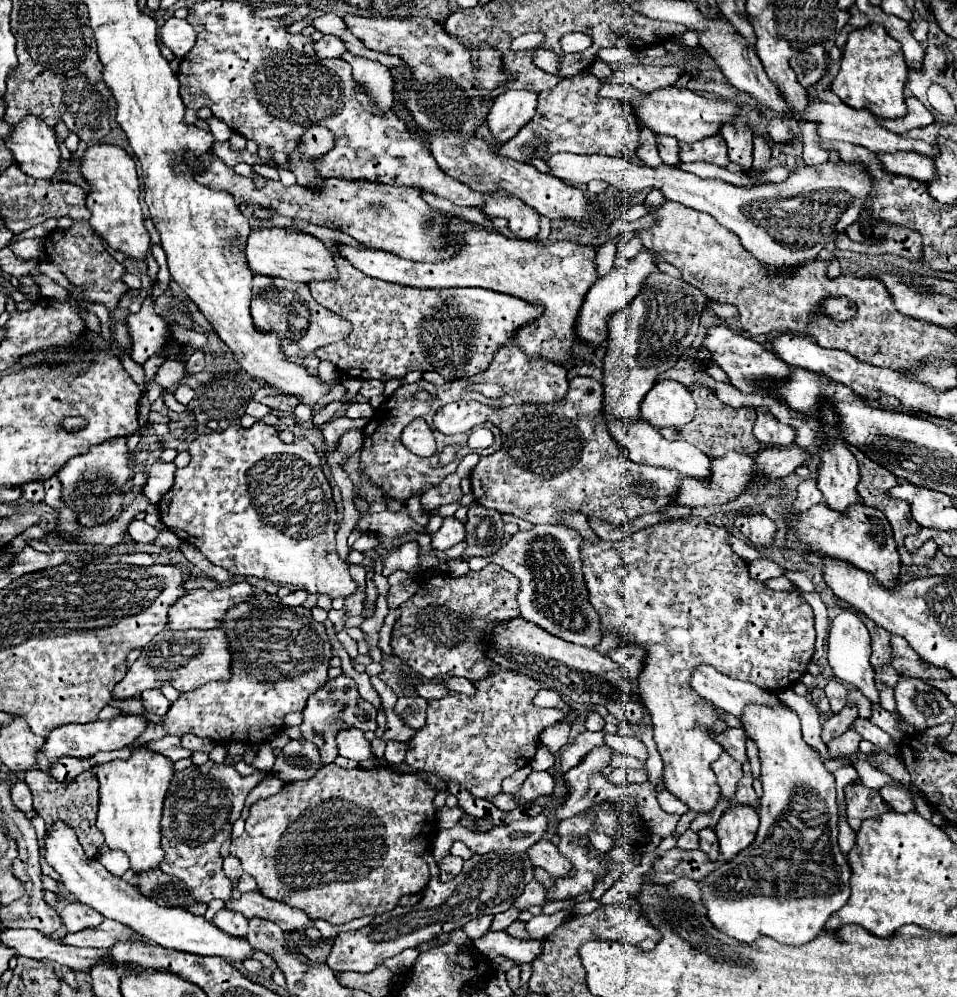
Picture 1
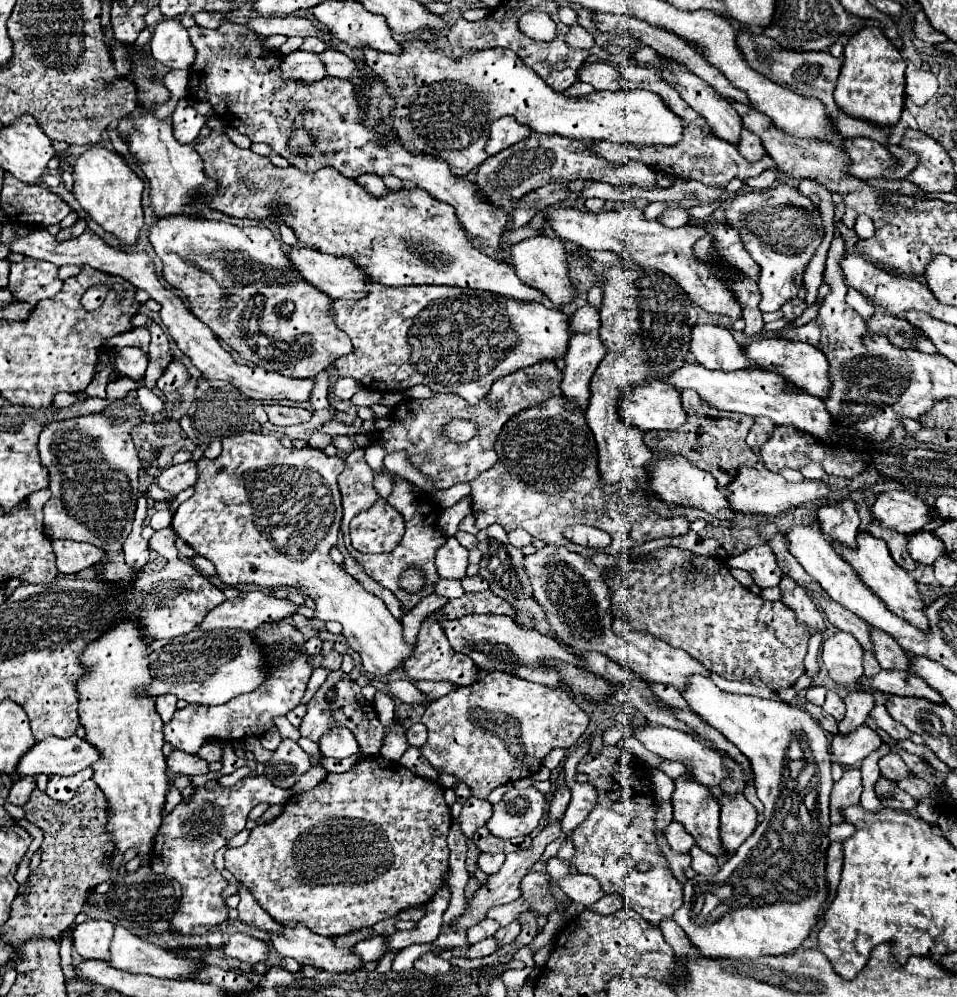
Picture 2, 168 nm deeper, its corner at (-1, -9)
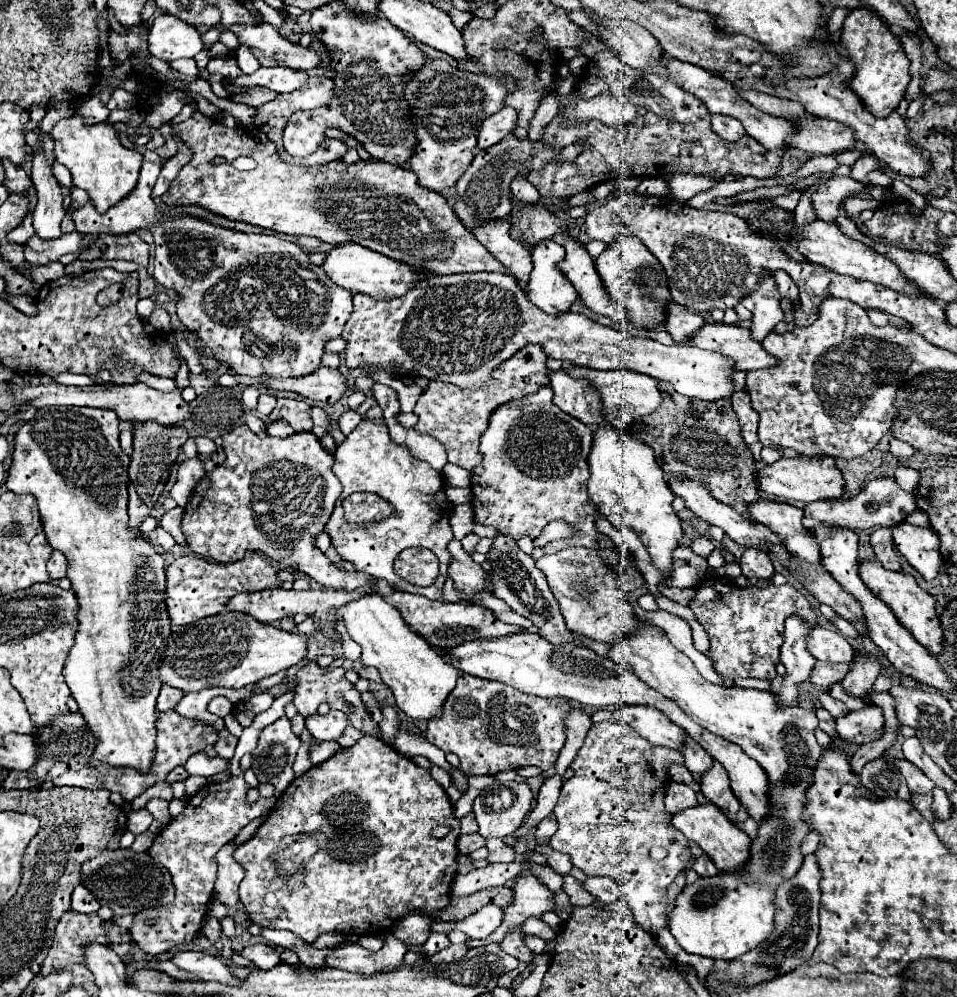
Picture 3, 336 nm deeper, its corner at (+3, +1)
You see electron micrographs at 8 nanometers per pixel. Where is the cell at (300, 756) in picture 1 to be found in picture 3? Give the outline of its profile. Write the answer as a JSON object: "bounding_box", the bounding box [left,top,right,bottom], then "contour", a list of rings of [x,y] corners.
{"bounding_box":[251,715,301,797],"contour":[[[287,715],[279,717],[259,735],[259,743],[253,749],[251,769],[259,781],[271,783],[275,787],[275,797],[279,797],[295,779],[293,761],[299,745],[301,739],[291,731],[291,721]]]}

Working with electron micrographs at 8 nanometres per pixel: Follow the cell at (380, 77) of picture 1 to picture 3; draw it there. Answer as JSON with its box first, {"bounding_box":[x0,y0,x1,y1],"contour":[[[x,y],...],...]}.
{"bounding_box":[233,25,319,71],"contour":[[[235,25],[233,33],[241,45],[247,45],[263,67],[289,65],[289,69],[309,71],[317,67],[319,55],[311,47],[293,45],[279,35],[271,25]]]}

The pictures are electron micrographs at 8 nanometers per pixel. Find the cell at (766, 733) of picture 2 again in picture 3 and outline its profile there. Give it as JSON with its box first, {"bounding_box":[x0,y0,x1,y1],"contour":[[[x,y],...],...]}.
{"bounding_box":[609,621,821,961],"contour":[[[639,621],[637,631],[625,633],[619,643],[611,645],[609,657],[625,669],[631,669],[643,683],[651,685],[651,689],[675,701],[697,725],[737,743],[769,777],[771,813],[759,825],[759,837],[751,843],[747,869],[739,877],[733,873],[699,877],[677,897],[669,921],[669,931],[687,953],[715,961],[731,961],[769,939],[773,931],[775,889],[783,879],[793,877],[803,863],[799,845],[809,833],[809,827],[801,819],[801,799],[813,781],[813,771],[821,755],[821,747],[813,735],[817,727],[815,711],[779,707],[775,695],[767,691],[725,689],[705,681],[691,659],[671,645],[665,631],[645,621]]]}

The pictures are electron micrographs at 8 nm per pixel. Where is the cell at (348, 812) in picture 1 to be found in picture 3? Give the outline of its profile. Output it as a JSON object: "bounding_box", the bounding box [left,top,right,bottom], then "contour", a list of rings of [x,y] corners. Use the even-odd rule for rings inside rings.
{"bounding_box":[235,735,459,943],"contour":[[[365,735],[357,745],[349,749],[339,749],[325,763],[315,765],[307,773],[297,777],[289,785],[289,789],[277,799],[277,805],[271,809],[263,825],[257,829],[255,837],[237,847],[235,859],[245,867],[245,879],[239,885],[239,897],[243,903],[245,921],[261,925],[261,927],[269,927],[269,929],[287,929],[295,933],[301,941],[315,943],[323,933],[343,933],[343,935],[389,933],[393,925],[409,913],[421,913],[421,915],[431,917],[437,911],[443,911],[451,903],[451,883],[455,881],[455,875],[457,875],[457,855],[459,855],[457,837],[459,837],[459,819],[455,817],[453,805],[445,789],[431,777],[429,769],[423,769],[411,759],[403,757],[393,747],[389,747],[385,741]],[[439,823],[451,827],[451,833],[445,839],[431,837],[431,829]]]}

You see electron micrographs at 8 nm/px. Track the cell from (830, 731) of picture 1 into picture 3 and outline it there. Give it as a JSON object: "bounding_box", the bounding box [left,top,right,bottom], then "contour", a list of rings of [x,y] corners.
{"bounding_box":[841,651,881,697],"contour":[[[857,651],[849,673],[841,681],[843,689],[853,697],[865,697],[871,691],[879,671],[881,671],[881,663],[877,657],[865,651]]]}

